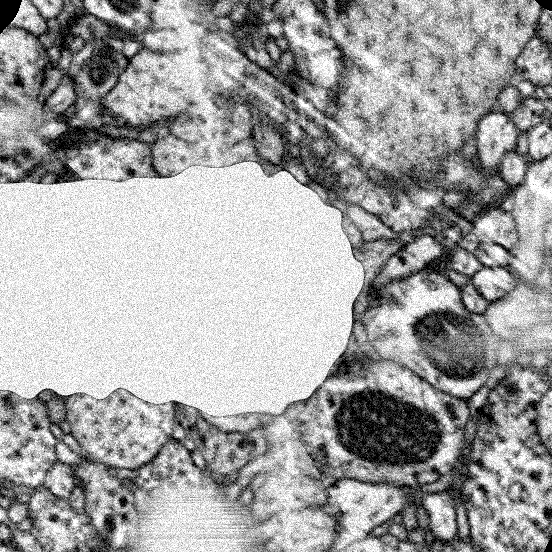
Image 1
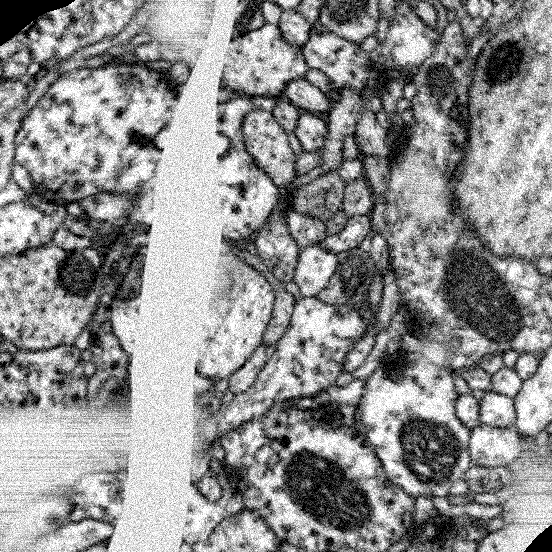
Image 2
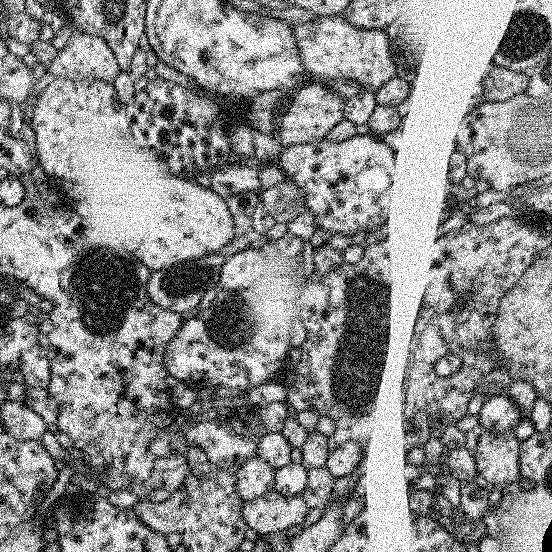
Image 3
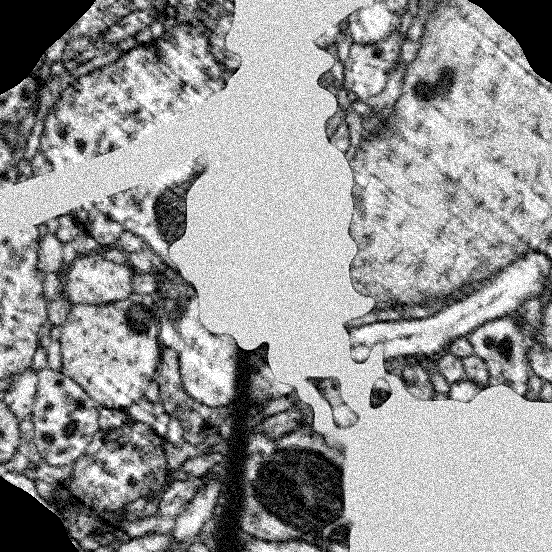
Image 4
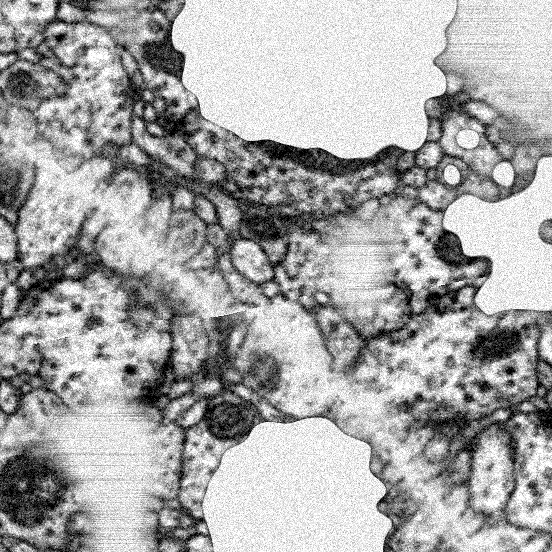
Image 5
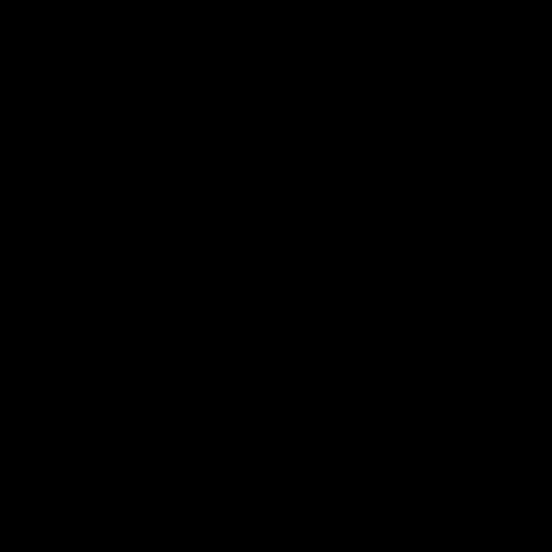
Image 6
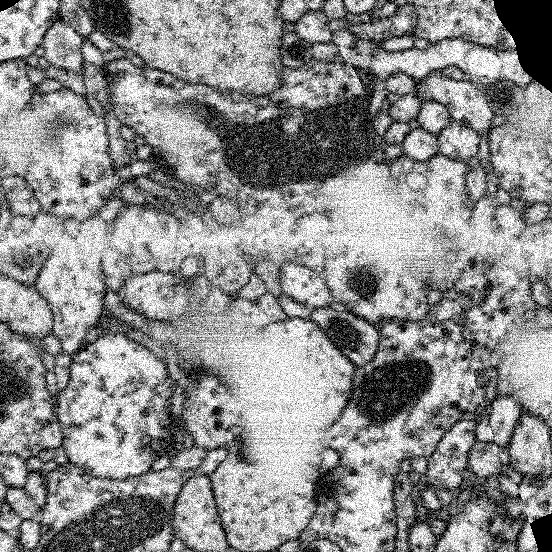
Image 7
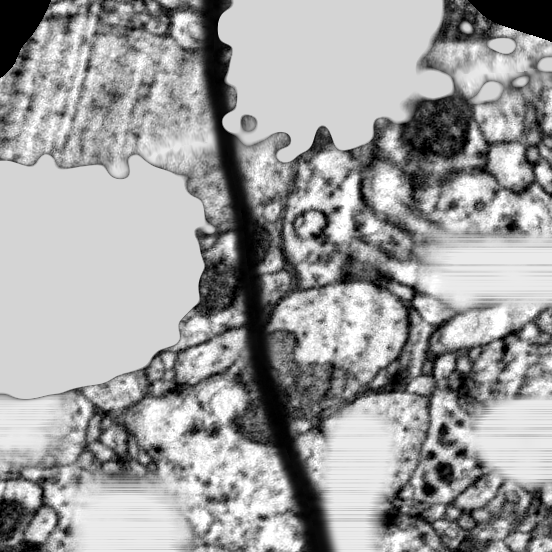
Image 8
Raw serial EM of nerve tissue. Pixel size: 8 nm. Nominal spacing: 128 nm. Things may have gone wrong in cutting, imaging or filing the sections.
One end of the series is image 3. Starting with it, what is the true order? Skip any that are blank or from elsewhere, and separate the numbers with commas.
3, 7, 5, 2, 1, 4, 8

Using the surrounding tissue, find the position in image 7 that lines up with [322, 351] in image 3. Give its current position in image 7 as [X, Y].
[325, 194]

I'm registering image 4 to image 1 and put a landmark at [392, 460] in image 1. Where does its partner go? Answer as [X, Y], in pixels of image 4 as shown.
[306, 528]

